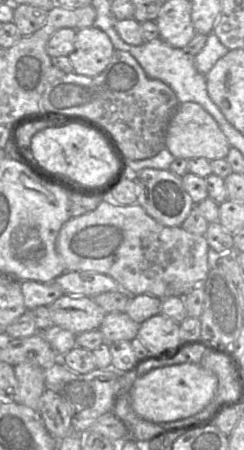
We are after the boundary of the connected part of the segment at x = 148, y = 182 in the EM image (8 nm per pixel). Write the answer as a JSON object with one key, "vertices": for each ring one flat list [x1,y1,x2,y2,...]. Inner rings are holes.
{"vertices":[[145,168,138,173,132,173,138,186,137,203,146,213,161,225,167,227,180,227,194,207,194,202,185,190,182,177,170,170]]}

